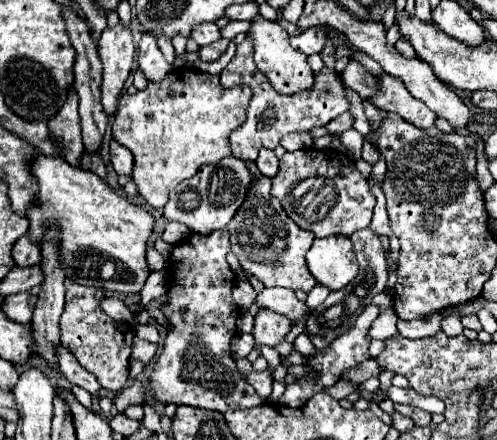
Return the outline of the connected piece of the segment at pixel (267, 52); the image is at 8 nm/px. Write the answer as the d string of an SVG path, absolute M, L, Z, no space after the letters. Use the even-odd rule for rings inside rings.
M256 16L254 26L250 28L248 36L254 40L254 62L256 62L258 70L266 74L266 78L270 80L270 84L274 86L276 92L296 94L296 92L304 92L304 90L312 88L314 72L310 70L308 62L306 62L308 56L290 46L290 34L278 22L270 22L262 16Z

